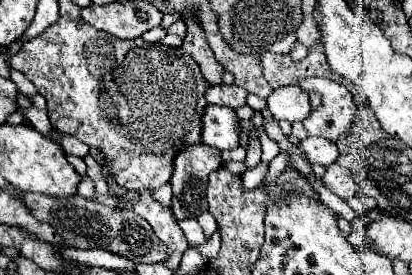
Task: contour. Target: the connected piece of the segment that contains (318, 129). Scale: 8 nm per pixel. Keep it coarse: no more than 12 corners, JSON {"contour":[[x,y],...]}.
{"contour":[[301,79],[321,105],[303,121],[309,135],[337,141],[355,113],[351,93],[331,79]]}

